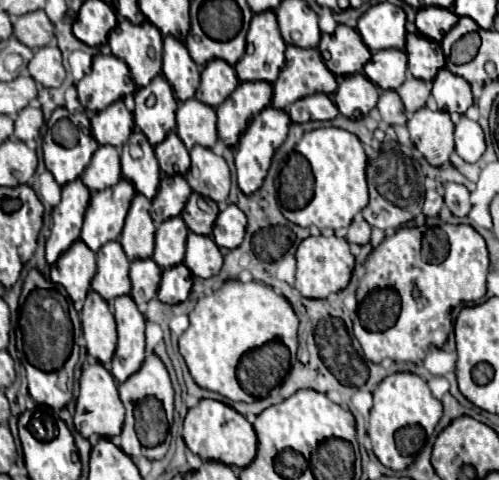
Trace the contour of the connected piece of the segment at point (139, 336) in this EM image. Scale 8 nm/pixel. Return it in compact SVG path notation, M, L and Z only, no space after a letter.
M131 295L113 299L113 315L117 321L119 341L113 353L111 373L119 383L123 383L145 359L145 317Z

